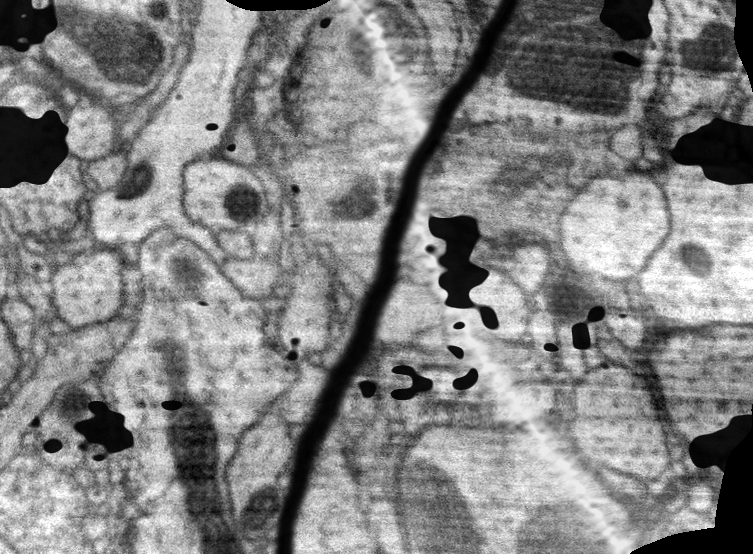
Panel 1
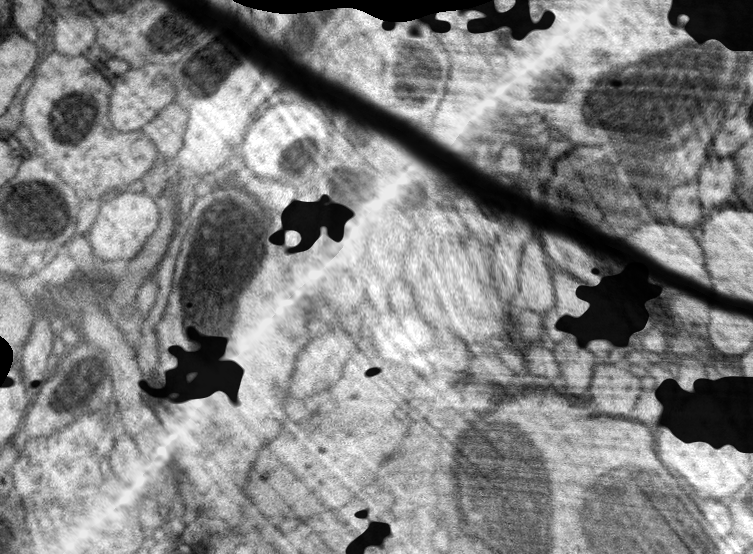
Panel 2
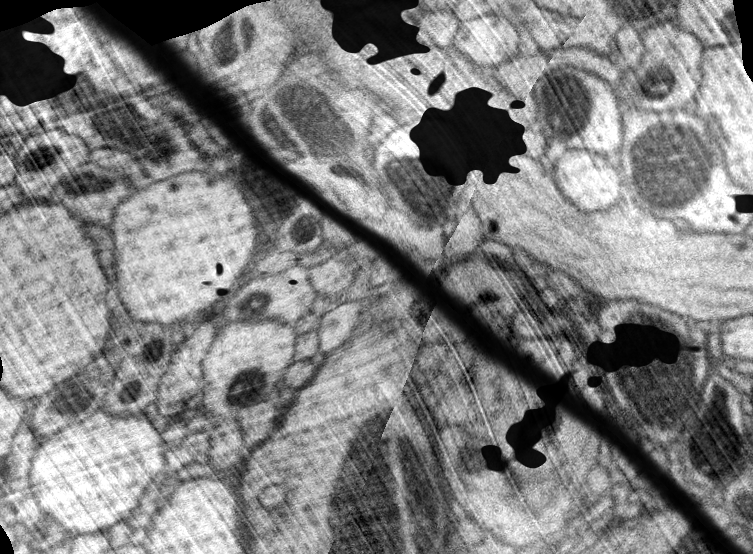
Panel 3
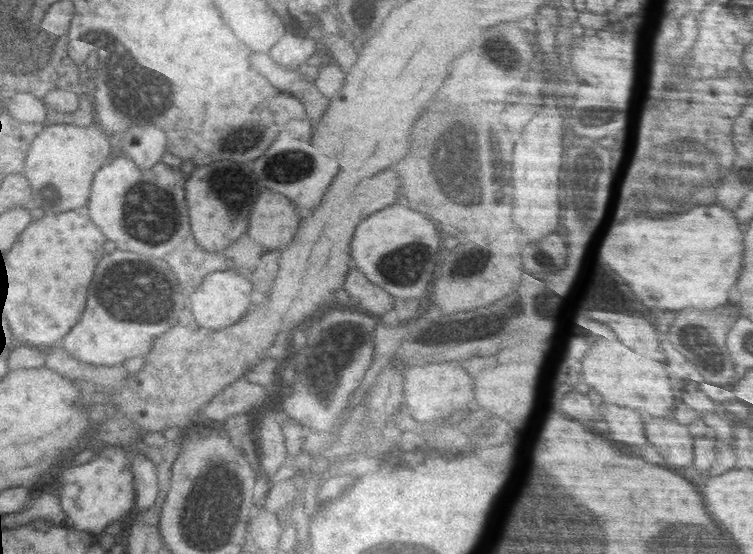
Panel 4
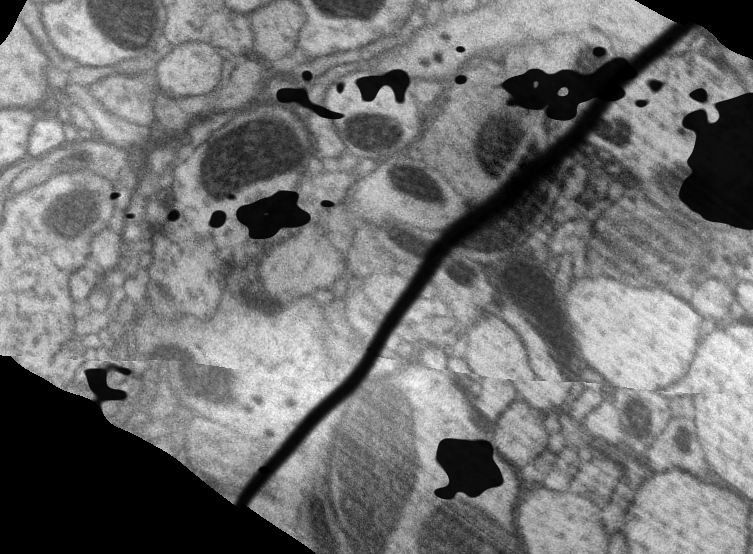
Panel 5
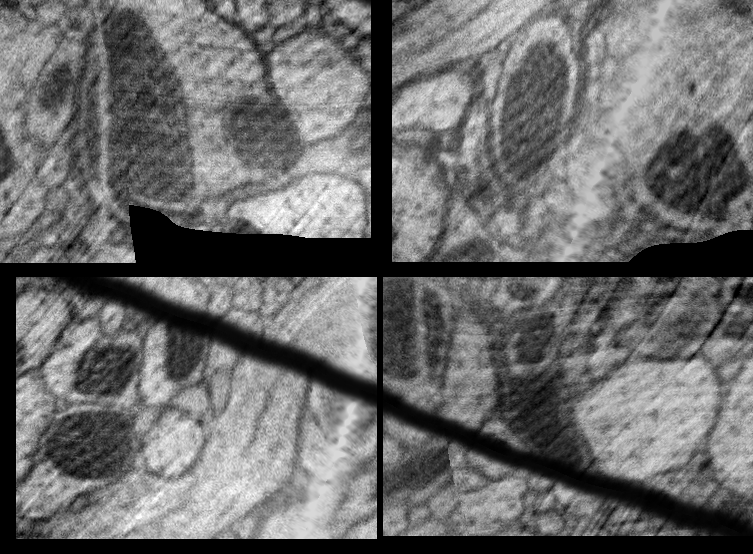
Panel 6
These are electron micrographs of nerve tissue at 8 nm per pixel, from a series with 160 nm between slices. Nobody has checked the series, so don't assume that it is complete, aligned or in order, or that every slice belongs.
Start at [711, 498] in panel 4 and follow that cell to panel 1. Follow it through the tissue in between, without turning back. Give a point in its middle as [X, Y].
[622, 426]

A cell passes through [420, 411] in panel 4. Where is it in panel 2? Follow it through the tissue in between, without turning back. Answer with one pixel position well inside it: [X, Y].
[320, 366]

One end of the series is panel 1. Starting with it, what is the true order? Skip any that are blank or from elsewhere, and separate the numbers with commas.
1, 2, 5, 4, 6, 3

